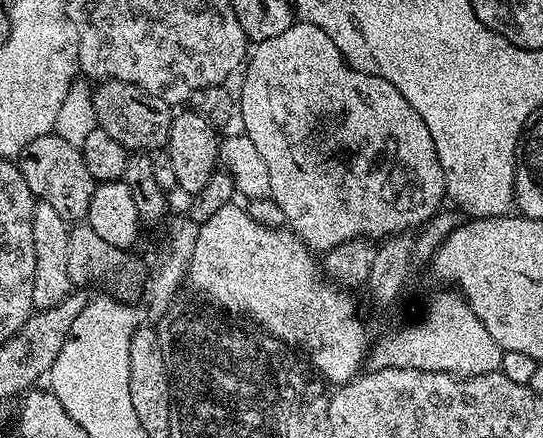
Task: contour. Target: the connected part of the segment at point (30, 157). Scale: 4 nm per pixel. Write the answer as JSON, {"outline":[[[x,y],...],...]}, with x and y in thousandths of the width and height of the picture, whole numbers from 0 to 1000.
{"outline":[[[101,301],[70,311],[70,320],[55,320],[55,329],[48,329],[37,349],[33,377],[59,445],[76,461],[94,466],[114,502],[147,511],[160,500],[166,457],[180,418],[166,402],[158,365],[151,365],[147,336],[123,326]]]}

